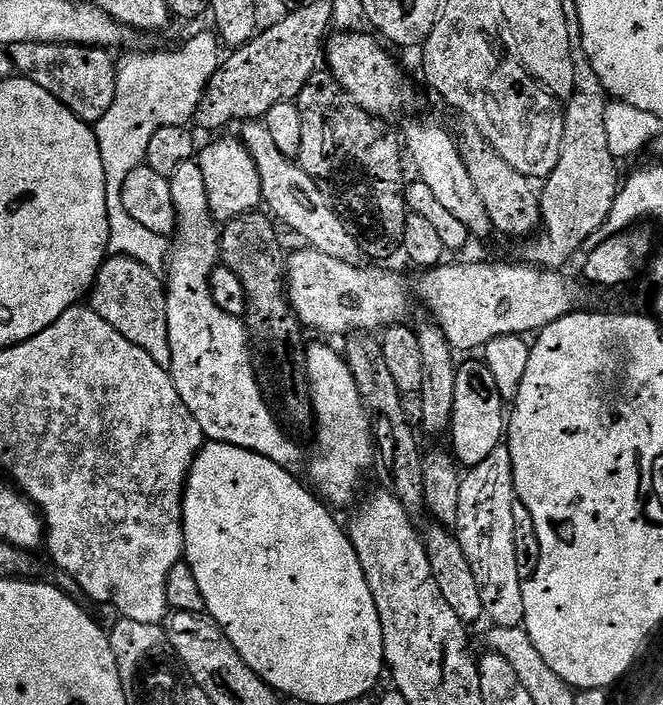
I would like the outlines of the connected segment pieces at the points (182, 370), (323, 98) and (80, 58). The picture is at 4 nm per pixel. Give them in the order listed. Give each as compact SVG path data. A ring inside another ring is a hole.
M195 159L182 162L182 166L178 166L178 170L168 177L168 185L179 229L170 240L170 259L166 269L166 322L170 330L170 371L174 386L178 394L182 394L182 402L186 402L186 410L198 418L198 426L202 426L209 441L245 448L278 462L284 468L295 469L295 464L300 460L300 448L280 429L281 421L260 389L248 325L241 317L232 316L220 308L212 297L208 280L221 263L221 229L208 201L203 167Z
M317 70L294 103L302 114L301 170L330 194L336 212L362 246L365 257L388 262L384 260L401 251L409 214L404 202L406 160L400 157L402 140L397 129L395 132L387 119L362 110L328 70Z
M18 42L11 45L16 72L38 82L42 90L50 90L70 111L86 123L95 126L110 110L116 93L116 60L106 48L91 48L86 44L47 44Z

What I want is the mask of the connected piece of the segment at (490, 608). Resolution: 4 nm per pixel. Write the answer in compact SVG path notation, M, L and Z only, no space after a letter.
M506 446L494 449L478 466L467 469L466 475L460 481L460 493L458 494L458 522L454 529L454 535L459 540L462 550L466 554L466 562L470 562L470 570L474 570L474 578L478 578L478 590L482 590L482 606L484 615L497 628L518 628L524 623L524 599L522 598L522 575L520 576L520 560L516 557L516 508L518 512L518 501L516 498L516 487L512 477L512 463L510 462L510 450Z

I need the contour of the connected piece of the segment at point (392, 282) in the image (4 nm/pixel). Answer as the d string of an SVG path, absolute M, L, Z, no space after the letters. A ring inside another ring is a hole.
M300 246L296 253L286 260L286 291L292 311L300 319L305 329L317 328L328 336L345 334L372 334L377 330L400 326L408 316L408 307L412 304L412 292L408 284L396 272L387 272L384 266L368 266L342 262L342 258L332 258L317 248Z

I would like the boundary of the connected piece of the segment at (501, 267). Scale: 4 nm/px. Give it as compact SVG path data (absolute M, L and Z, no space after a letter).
M445 262L439 268L429 268L420 280L420 296L426 307L432 311L431 319L439 324L446 334L450 346L457 353L472 354L483 349L494 338L503 336L524 336L538 334L550 322L569 316L572 312L583 309L585 285L579 279L571 280L560 270L537 268L531 264L451 264Z

